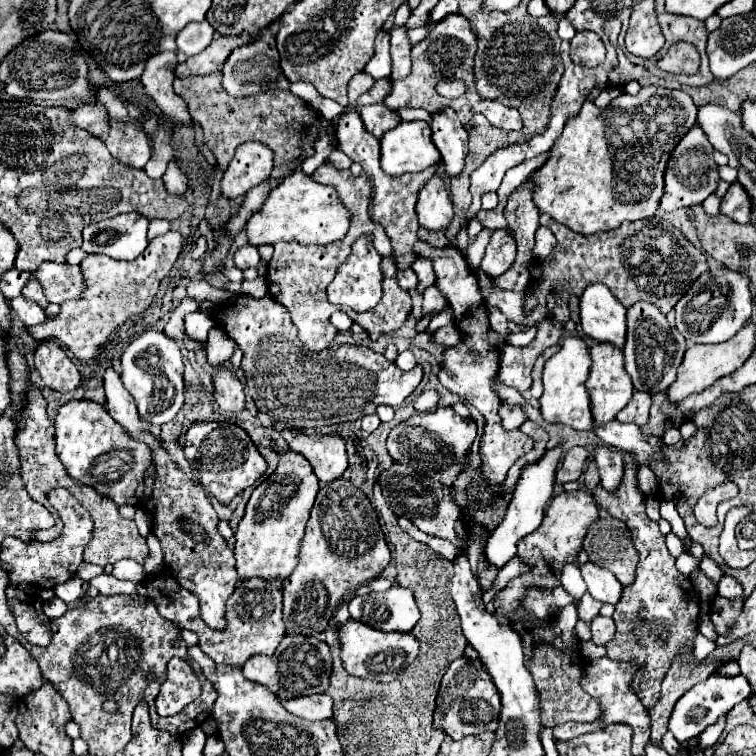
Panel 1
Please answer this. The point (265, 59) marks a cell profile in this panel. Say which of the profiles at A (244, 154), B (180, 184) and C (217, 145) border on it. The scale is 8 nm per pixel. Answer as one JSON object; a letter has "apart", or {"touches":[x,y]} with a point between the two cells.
{"A":"apart","B":"apart","C":{"touches":[248,95]}}

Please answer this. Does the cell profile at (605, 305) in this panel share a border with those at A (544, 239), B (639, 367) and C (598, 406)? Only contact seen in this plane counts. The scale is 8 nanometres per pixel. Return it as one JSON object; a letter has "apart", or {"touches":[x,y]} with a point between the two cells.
{"A":"apart","B":{"touches":[626,329]},"C":{"touches":[610,344]}}

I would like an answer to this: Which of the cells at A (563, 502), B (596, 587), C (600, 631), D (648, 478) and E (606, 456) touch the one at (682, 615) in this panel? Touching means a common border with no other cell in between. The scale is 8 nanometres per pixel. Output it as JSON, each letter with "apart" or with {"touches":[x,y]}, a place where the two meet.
{"A":{"touches":[594,497]},"B":{"touches":[620,596]},"C":{"touches":[614,630]},"D":{"touches":[636,475]},"E":{"touches":[621,480]}}

